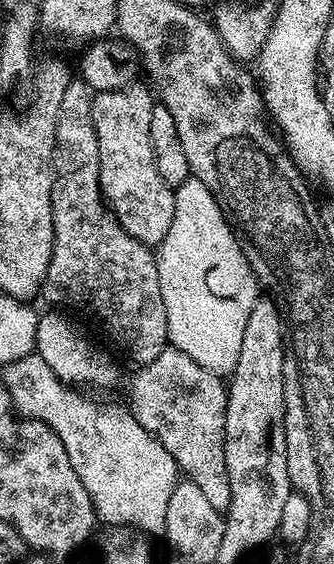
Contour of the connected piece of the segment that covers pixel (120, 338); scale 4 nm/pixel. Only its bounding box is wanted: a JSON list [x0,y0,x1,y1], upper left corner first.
[43,81,170,364]

